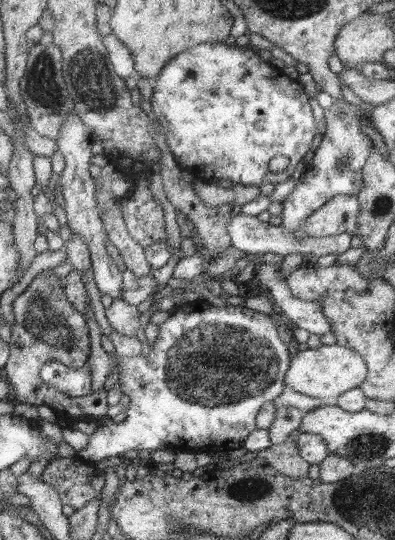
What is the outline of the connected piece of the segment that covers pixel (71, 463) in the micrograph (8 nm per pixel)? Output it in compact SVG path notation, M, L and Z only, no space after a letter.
M77 455L54 458L41 479L56 489L63 505L71 505L75 511L99 497L105 486L105 472L97 463Z

